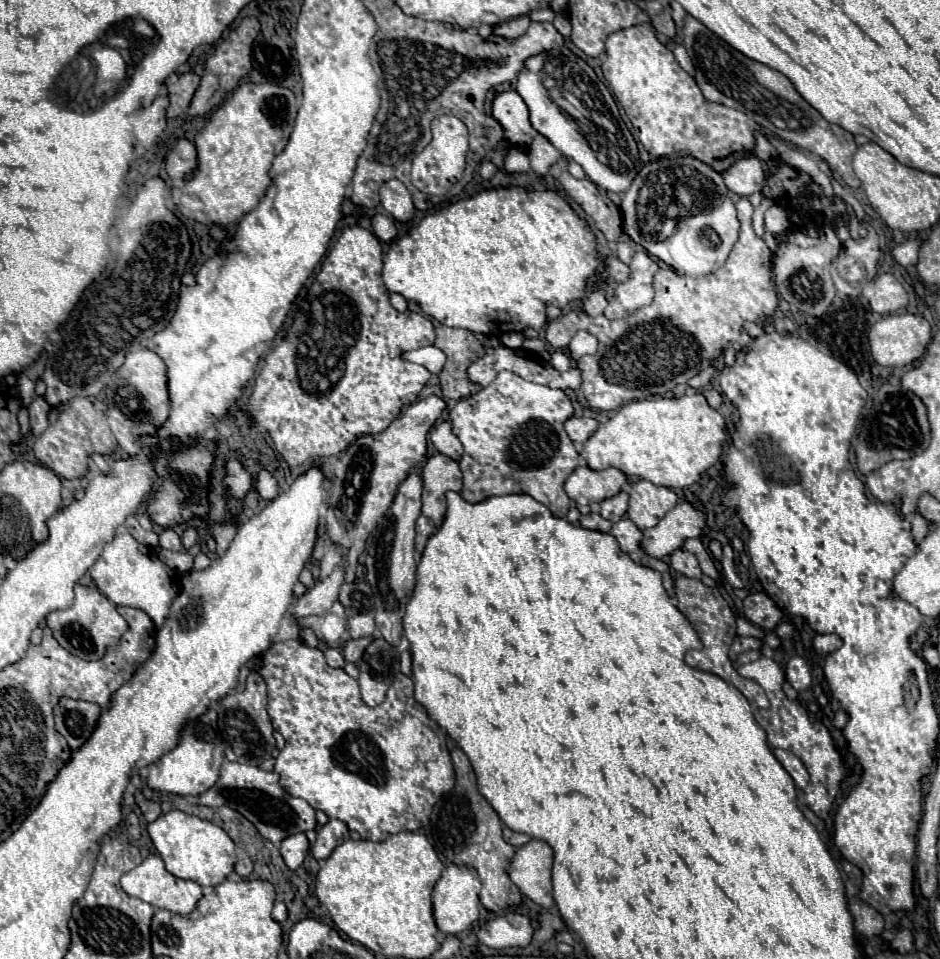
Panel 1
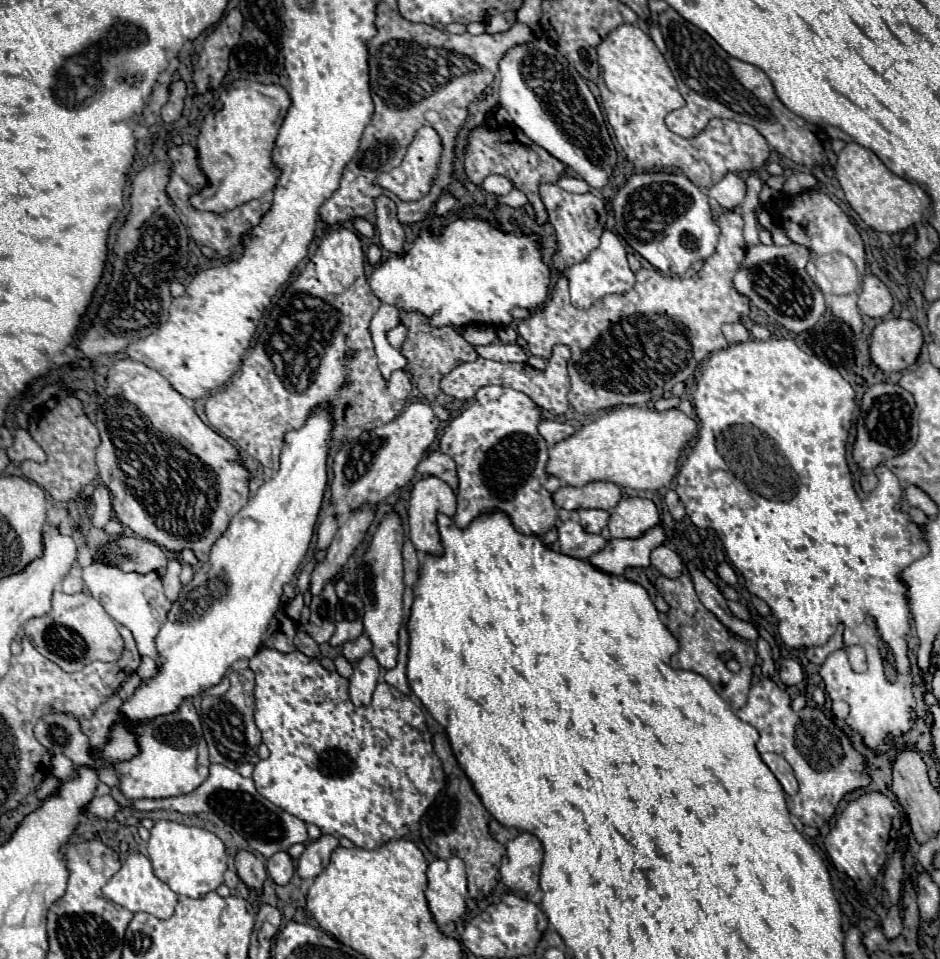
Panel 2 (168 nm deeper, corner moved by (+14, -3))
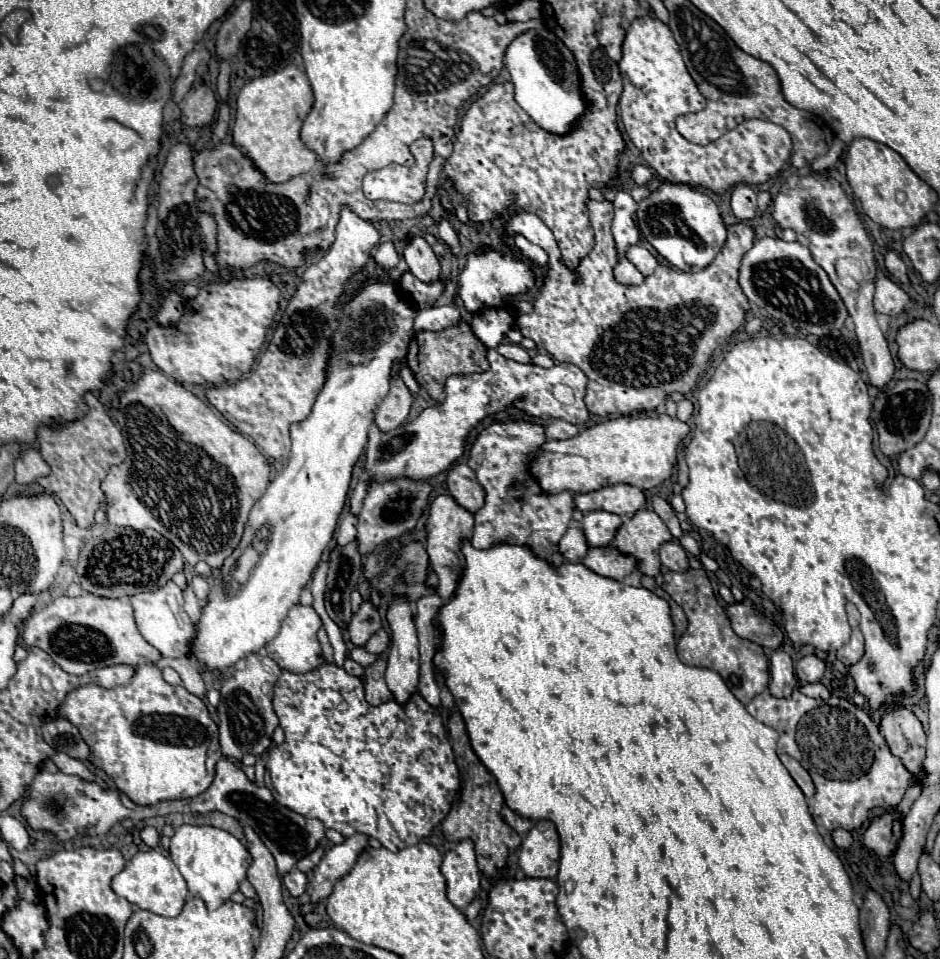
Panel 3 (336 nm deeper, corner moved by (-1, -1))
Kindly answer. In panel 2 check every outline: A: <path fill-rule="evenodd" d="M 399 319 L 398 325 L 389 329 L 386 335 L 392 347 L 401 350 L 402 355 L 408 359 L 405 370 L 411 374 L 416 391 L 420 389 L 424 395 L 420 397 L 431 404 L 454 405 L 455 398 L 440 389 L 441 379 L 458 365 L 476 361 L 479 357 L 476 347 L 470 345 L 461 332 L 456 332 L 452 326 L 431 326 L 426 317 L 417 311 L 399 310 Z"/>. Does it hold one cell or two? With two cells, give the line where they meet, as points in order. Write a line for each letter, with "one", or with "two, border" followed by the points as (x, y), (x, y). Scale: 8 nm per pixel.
A: two, border (400, 322), (407, 328), (407, 335), (400, 347), (401, 349)

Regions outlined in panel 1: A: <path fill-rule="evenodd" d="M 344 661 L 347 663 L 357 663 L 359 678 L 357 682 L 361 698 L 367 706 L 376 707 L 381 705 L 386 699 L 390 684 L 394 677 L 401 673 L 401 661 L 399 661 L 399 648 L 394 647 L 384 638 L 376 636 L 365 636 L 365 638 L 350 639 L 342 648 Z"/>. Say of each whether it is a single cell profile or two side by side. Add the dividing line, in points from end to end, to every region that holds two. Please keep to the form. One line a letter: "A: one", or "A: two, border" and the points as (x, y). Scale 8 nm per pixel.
A: two, border (376, 636), (366, 646), (364, 653), (357, 663)

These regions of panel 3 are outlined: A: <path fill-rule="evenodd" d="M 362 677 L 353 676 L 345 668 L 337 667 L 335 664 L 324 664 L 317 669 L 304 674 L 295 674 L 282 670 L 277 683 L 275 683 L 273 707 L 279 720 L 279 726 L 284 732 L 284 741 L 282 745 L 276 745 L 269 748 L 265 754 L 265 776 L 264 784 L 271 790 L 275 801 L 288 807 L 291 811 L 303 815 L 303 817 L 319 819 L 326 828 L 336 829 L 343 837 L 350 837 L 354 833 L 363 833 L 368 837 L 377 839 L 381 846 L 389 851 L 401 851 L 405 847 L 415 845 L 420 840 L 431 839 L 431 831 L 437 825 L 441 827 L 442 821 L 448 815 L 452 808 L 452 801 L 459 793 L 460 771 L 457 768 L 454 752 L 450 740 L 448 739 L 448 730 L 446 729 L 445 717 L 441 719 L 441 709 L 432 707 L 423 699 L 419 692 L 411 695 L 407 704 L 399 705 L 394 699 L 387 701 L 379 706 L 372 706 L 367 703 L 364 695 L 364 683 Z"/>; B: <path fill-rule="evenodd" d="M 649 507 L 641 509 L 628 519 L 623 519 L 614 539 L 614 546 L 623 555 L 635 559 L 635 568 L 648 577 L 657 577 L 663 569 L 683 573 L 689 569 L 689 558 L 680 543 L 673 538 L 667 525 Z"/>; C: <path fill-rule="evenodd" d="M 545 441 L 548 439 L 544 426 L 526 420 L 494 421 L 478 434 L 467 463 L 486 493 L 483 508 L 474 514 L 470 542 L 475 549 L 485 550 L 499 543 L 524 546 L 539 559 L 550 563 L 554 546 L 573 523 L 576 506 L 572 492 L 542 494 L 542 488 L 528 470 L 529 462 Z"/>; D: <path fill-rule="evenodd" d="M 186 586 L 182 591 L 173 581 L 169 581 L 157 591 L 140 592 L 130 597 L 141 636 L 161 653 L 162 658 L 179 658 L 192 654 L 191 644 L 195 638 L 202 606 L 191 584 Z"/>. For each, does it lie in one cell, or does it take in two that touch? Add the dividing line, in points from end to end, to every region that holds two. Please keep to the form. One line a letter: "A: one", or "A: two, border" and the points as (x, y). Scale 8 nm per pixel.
A: one
B: two, border (674, 539), (663, 542), (658, 547), (658, 557), (663, 568)
C: one
D: two, border (182, 591), (182, 609), (195, 626)

